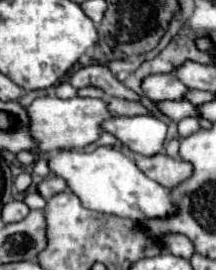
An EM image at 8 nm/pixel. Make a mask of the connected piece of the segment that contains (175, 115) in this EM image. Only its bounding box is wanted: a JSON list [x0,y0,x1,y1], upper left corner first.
[159,101,197,121]

